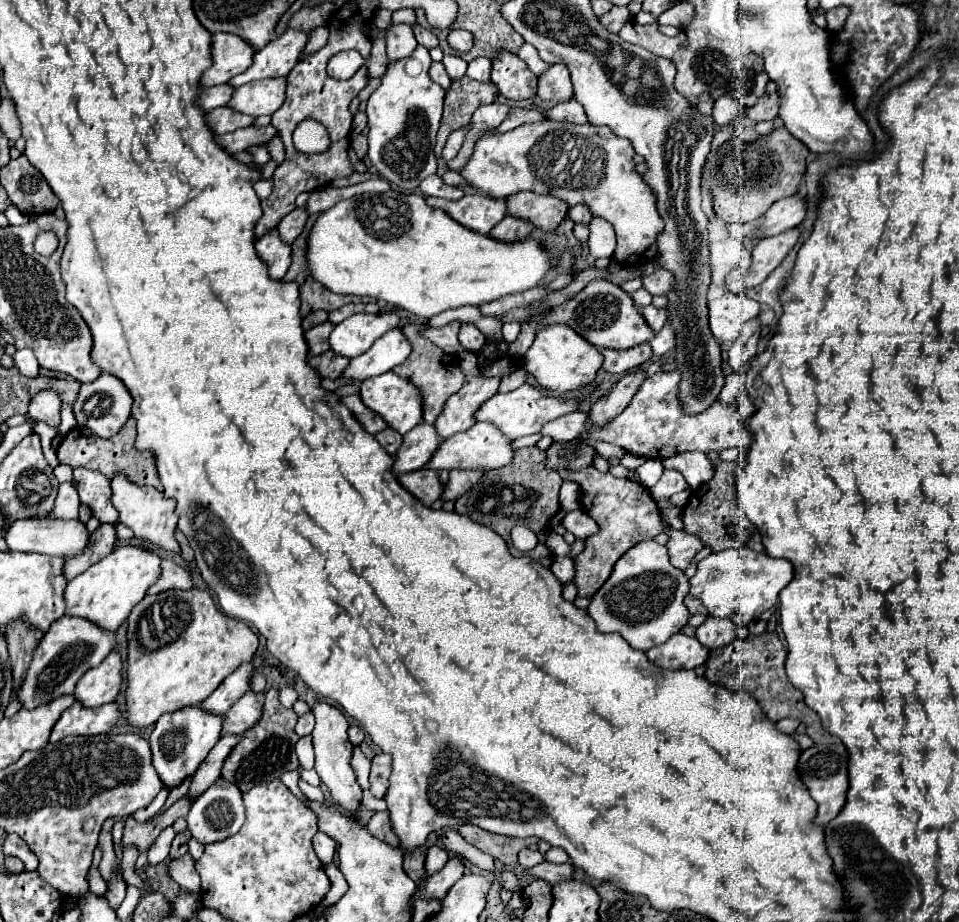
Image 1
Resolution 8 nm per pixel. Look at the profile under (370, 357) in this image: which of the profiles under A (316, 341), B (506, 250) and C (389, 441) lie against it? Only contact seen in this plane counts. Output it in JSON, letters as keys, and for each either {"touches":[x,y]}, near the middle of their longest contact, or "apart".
{"A":"apart","B":"apart","C":"apart"}

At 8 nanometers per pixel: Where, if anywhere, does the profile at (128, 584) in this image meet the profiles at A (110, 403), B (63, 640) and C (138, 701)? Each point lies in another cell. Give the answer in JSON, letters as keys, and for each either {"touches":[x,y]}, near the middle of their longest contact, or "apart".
{"A":"apart","B":{"touches":[91,622]},"C":{"touches":[134,606]}}

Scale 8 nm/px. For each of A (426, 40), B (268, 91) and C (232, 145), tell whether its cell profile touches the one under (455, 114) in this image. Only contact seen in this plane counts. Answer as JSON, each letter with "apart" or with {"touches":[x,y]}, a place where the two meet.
{"A":"apart","B":"apart","C":"apart"}

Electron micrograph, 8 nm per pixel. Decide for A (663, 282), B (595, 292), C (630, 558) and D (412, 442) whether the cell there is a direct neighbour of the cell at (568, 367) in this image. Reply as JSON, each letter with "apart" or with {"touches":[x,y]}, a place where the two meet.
{"A":"apart","B":{"touches":[574,330]},"C":"apart","D":"apart"}

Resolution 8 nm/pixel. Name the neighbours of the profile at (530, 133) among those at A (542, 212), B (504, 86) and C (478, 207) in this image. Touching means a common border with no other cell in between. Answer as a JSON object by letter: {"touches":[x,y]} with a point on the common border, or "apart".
{"A":{"touches":[542,194]},"B":"apart","C":{"touches":[494,197]}}

